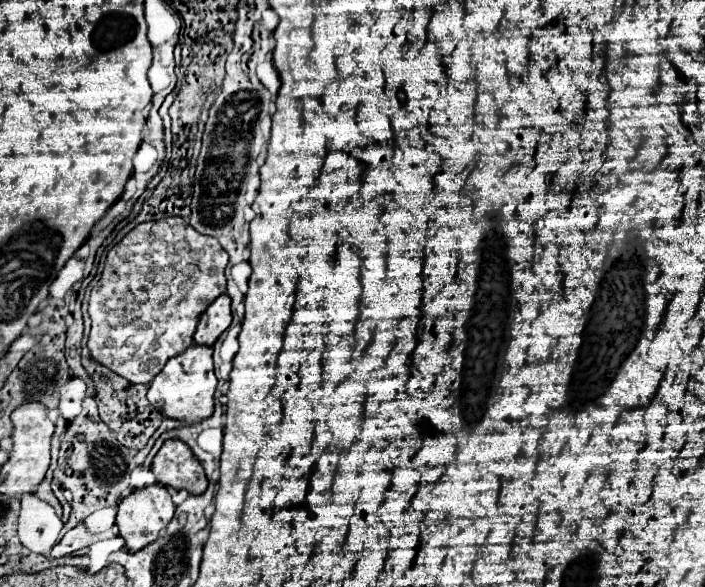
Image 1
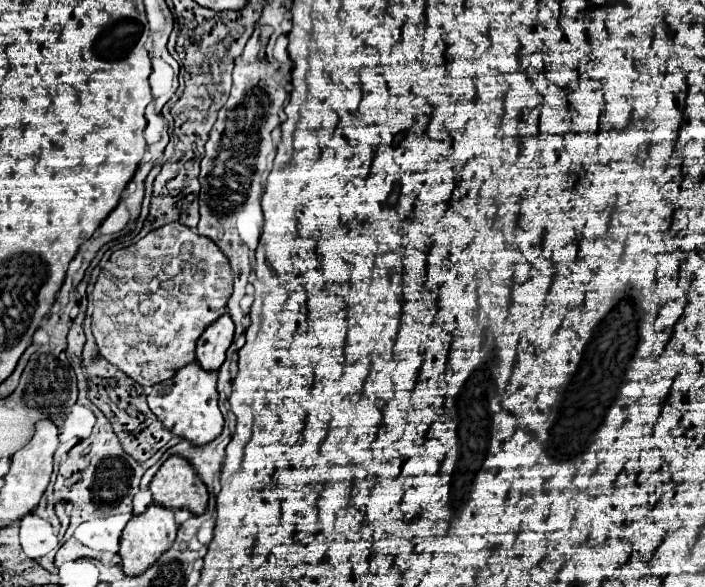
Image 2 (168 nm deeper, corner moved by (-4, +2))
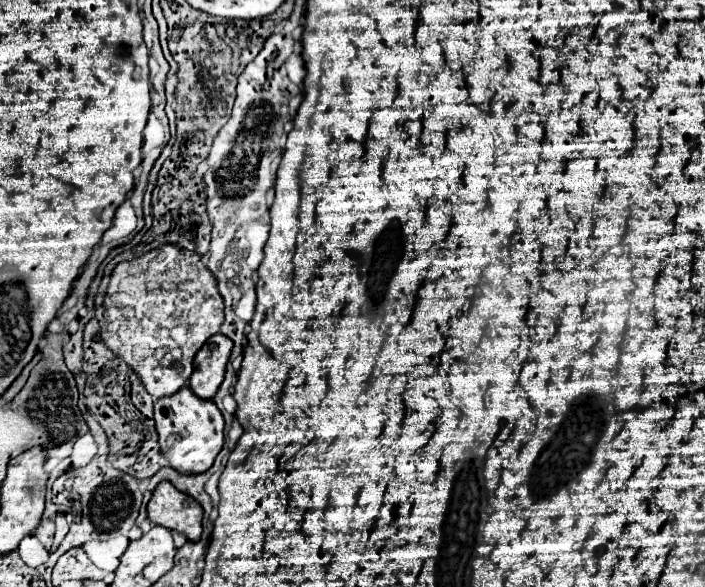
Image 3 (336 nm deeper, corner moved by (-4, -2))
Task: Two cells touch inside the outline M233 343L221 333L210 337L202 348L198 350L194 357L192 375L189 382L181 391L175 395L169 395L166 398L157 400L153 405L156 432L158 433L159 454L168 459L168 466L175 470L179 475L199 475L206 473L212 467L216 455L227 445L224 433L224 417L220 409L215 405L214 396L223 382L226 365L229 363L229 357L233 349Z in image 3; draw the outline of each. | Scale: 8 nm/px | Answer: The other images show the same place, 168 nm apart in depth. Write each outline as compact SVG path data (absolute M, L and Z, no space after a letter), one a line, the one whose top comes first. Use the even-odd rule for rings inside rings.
M221 333L210 337L194 357L187 387L205 402L214 399L223 382L233 343Z
M185 386L175 395L157 400L153 405L159 454L168 459L168 466L179 475L199 475L212 467L216 455L227 445L224 417L214 401L205 402Z

